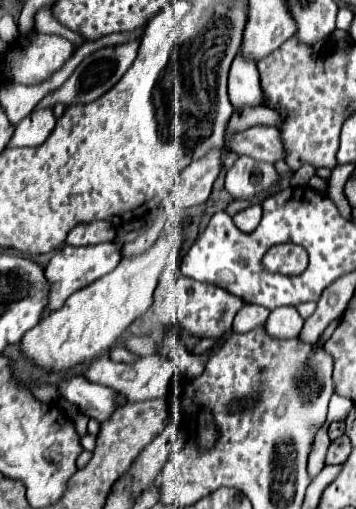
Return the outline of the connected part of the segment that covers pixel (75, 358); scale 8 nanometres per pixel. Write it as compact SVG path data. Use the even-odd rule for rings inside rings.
M167 226L149 250L137 256L123 256L115 270L71 294L63 308L47 314L37 326L33 326L33 330L25 332L21 340L25 356L49 370L67 370L105 354L117 338L149 310L161 272L178 272L183 242L185 228L174 226L171 229Z

